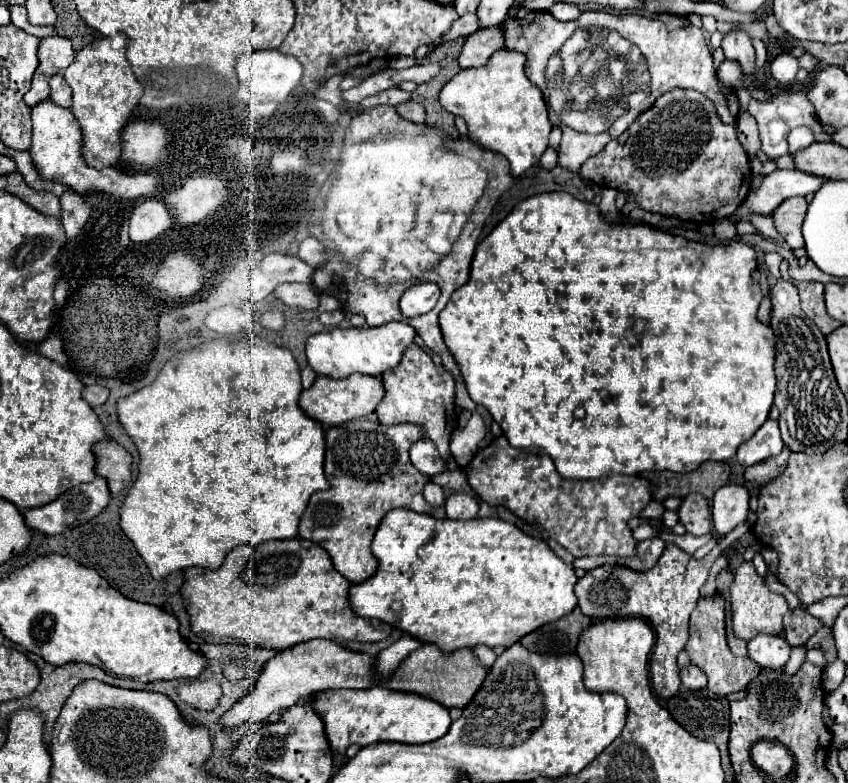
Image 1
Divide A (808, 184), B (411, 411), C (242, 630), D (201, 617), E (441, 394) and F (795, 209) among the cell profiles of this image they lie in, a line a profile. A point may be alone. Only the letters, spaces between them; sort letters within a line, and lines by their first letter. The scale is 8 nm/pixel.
A
B E
C D
F

